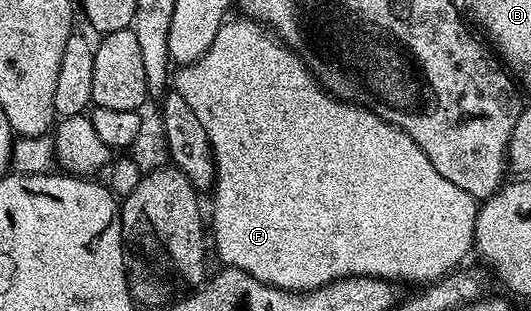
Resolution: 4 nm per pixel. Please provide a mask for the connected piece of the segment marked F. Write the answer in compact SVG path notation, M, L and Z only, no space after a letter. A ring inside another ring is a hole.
M240 18L222 22L219 33L215 33L215 41L211 41L211 49L207 49L199 61L182 66L178 70L181 72L175 75L176 91L183 97L183 101L187 101L187 105L191 105L195 117L199 117L207 132L207 141L211 141L213 163L217 167L217 177L211 192L211 243L217 246L217 255L222 259L220 262L227 267L243 269L251 273L251 277L284 291L311 291L314 287L322 287L349 275L373 275L377 279L402 279L405 283L428 285L442 275L450 274L460 264L457 262L473 251L478 200L461 191L459 185L451 185L451 181L447 181L447 177L443 177L443 173L439 173L439 169L427 161L427 153L423 153L423 149L419 149L419 145L415 145L415 141L411 141L403 129L380 119L365 107L330 95L310 73L309 67L296 51L285 46L256 19Z

